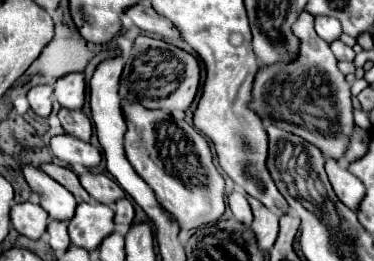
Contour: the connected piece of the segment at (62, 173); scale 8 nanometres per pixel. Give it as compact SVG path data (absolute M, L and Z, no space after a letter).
M43 163L41 169L43 169L49 177L53 177L55 181L59 181L63 187L67 187L77 201L89 201L89 199L91 199L91 195L81 187L77 173L71 171L69 167L61 167L61 165L55 165L55 163Z

